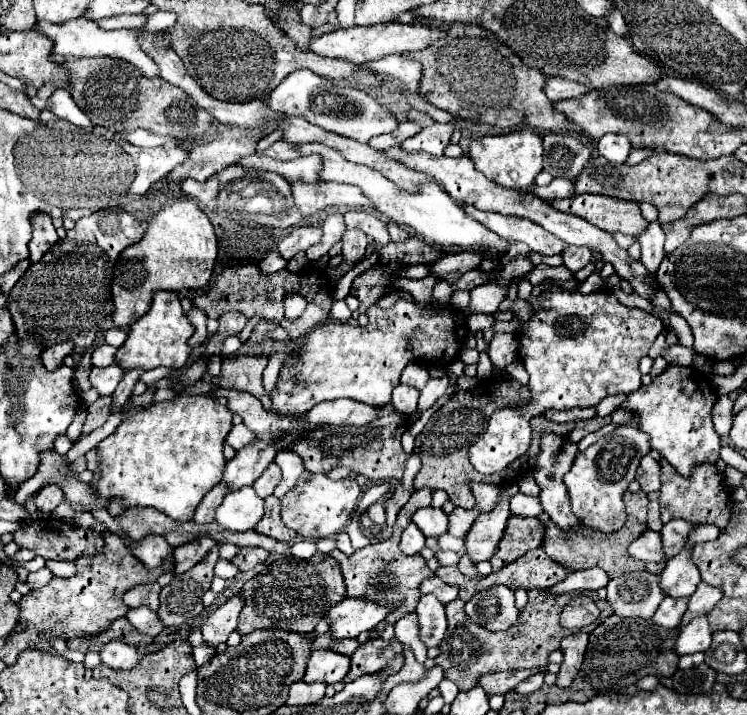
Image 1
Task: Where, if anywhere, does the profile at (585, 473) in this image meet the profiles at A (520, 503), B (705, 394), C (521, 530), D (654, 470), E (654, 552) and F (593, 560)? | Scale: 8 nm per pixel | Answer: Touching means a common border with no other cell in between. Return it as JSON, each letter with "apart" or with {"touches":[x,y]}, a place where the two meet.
{"A":"apart","B":{"touches":[645,433]},"C":"apart","D":{"touches":[639,462]},"E":"apart","F":{"touches":[615,530]}}

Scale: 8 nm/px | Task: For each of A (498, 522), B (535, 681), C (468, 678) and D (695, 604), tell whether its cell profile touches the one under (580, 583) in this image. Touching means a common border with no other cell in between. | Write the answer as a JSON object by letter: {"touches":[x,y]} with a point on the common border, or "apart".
{"A":"apart","B":"apart","C":{"touches":[555,594]},"D":"apart"}

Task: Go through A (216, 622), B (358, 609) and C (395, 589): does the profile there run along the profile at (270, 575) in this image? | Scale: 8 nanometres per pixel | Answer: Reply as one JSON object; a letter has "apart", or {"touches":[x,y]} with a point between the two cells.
{"A":{"touches":[241,610]},"B":{"touches":[334,605]},"C":{"touches":[341,572]}}

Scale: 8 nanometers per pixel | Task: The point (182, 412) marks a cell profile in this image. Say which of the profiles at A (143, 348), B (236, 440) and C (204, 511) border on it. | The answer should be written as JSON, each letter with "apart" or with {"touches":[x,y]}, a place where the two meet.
{"A":"apart","B":{"touches":[228,433]},"C":{"touches":[202,498]}}

